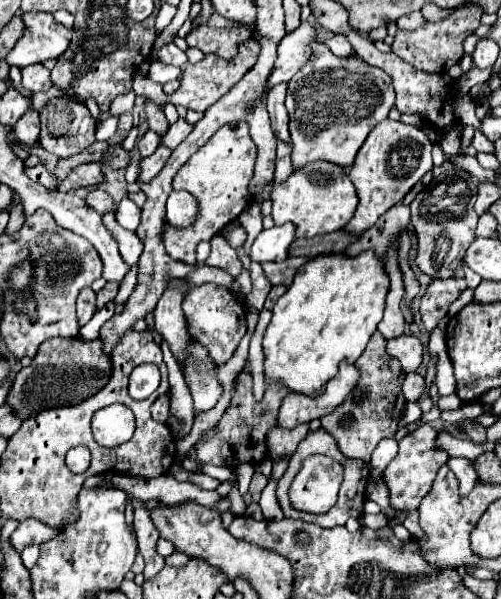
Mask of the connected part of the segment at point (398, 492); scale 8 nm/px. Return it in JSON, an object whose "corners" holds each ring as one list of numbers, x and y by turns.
{"corners":[[421,425,419,429,411,431,399,441,399,453,389,463,389,467,383,473,383,479,389,485,391,491,391,505,401,511,415,511,421,503,421,499,431,491,433,479,441,465,445,465,449,455,437,445,437,429,431,425]]}

